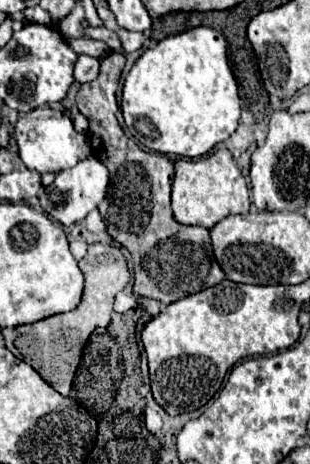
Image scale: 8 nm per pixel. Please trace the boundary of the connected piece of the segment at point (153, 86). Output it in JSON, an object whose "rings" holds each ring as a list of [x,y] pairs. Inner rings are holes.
{"rings":[[[197,26],[183,34],[167,36],[155,48],[145,50],[123,82],[121,112],[129,132],[143,146],[161,154],[197,158],[207,154],[215,144],[227,140],[239,124],[241,100],[237,82],[227,62],[227,42],[223,34],[209,26]]]}

